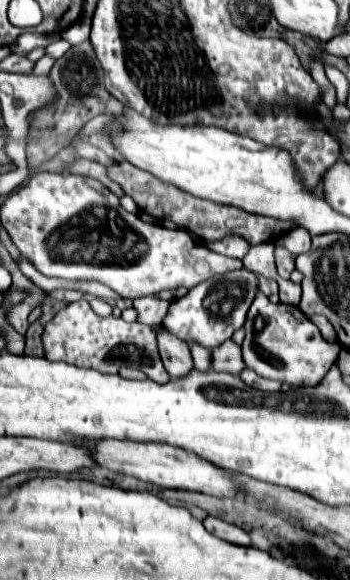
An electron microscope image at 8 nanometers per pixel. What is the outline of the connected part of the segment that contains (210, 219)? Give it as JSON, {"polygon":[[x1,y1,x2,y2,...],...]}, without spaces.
{"polygon":[[111,165,109,167,109,177,113,181,117,181,123,191,137,203,137,207,147,213,153,215,157,219,171,219,177,225,185,225,189,231,193,231,197,237,201,237,203,241,211,243,211,241,219,241,227,235,239,235,245,241,249,241,251,245,263,243,263,241,275,241,279,235,287,233,289,229,293,229,291,221,279,221,279,219,271,219,271,217,261,217,261,215,249,215,237,207,229,207,229,205,219,205,213,201,203,201,199,197,193,197,185,191,181,191,179,187,165,183,145,171,139,171,135,165]]}

